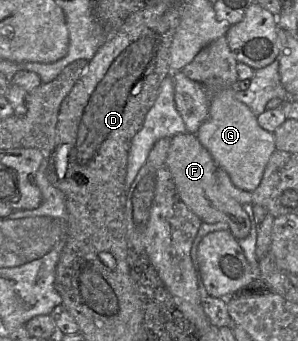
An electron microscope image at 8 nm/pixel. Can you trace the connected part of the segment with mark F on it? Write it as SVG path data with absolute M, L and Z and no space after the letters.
M185 132L171 138L167 166L182 201L202 222L227 223L237 239L249 235L252 223L247 212L242 204L222 191L217 178L218 165L196 134Z

